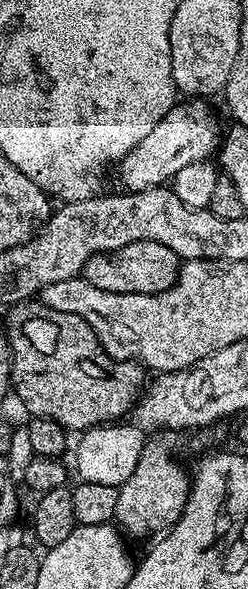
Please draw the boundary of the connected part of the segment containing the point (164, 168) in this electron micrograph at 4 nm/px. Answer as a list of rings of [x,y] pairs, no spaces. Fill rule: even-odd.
[[[178,101],[151,128],[148,136],[143,136],[127,156],[123,156],[119,163],[121,169],[121,182],[126,191],[140,192],[150,190],[156,186],[164,186],[172,183],[175,172],[192,162],[204,162],[210,157],[209,153],[220,147],[223,137],[223,126],[217,123],[213,110],[205,102],[184,102]]]

